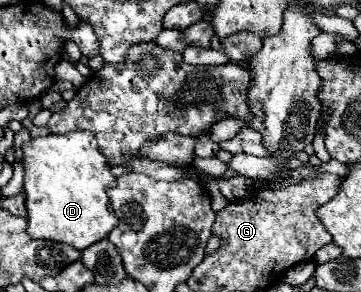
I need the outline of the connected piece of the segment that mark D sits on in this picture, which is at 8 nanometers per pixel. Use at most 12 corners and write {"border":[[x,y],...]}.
{"border":[[87,130],[21,146],[27,234],[77,250],[117,224]]}

